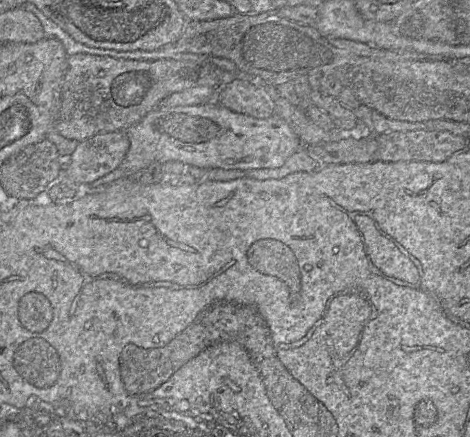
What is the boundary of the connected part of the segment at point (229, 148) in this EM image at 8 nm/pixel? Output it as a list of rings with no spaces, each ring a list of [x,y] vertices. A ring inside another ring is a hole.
[[[207,103],[193,106],[165,107],[158,106],[139,122],[125,130],[130,142],[128,152],[118,168],[125,171],[126,176],[135,176],[153,162],[166,163],[179,161],[187,165],[212,169],[250,170],[260,168],[277,168],[301,147],[298,135],[280,116],[273,114],[269,118],[260,119],[246,114],[234,112],[219,103]]]

